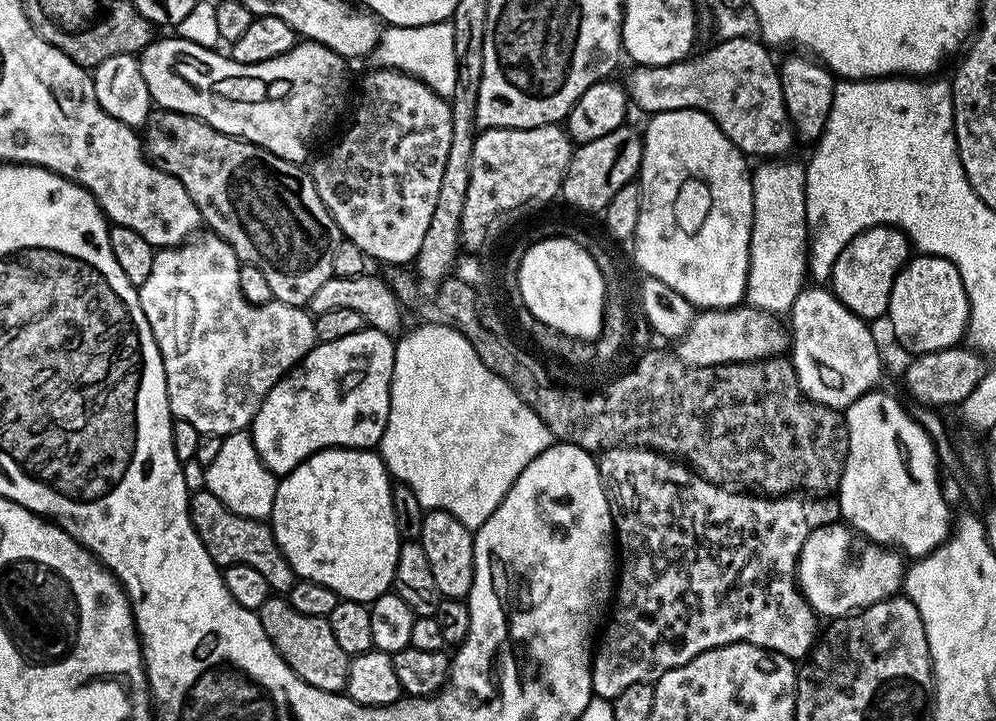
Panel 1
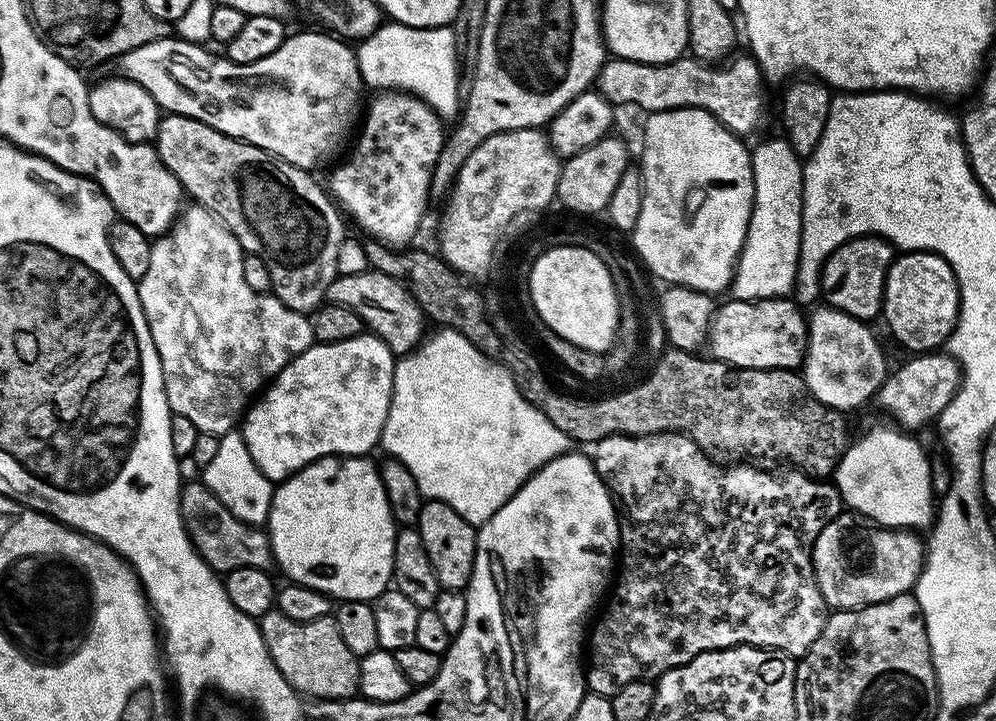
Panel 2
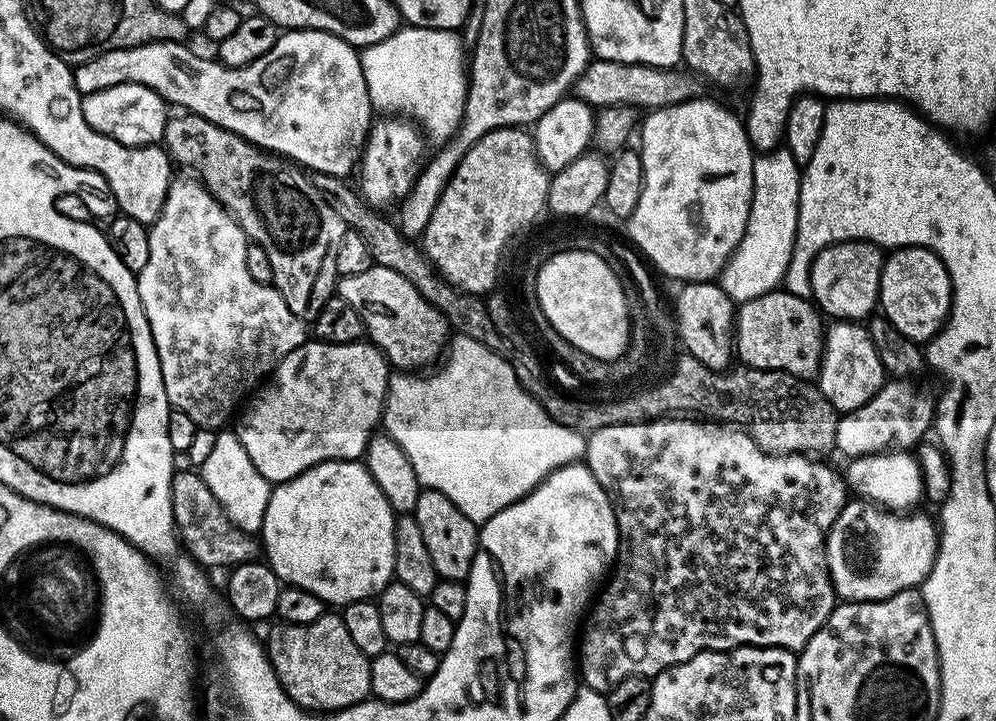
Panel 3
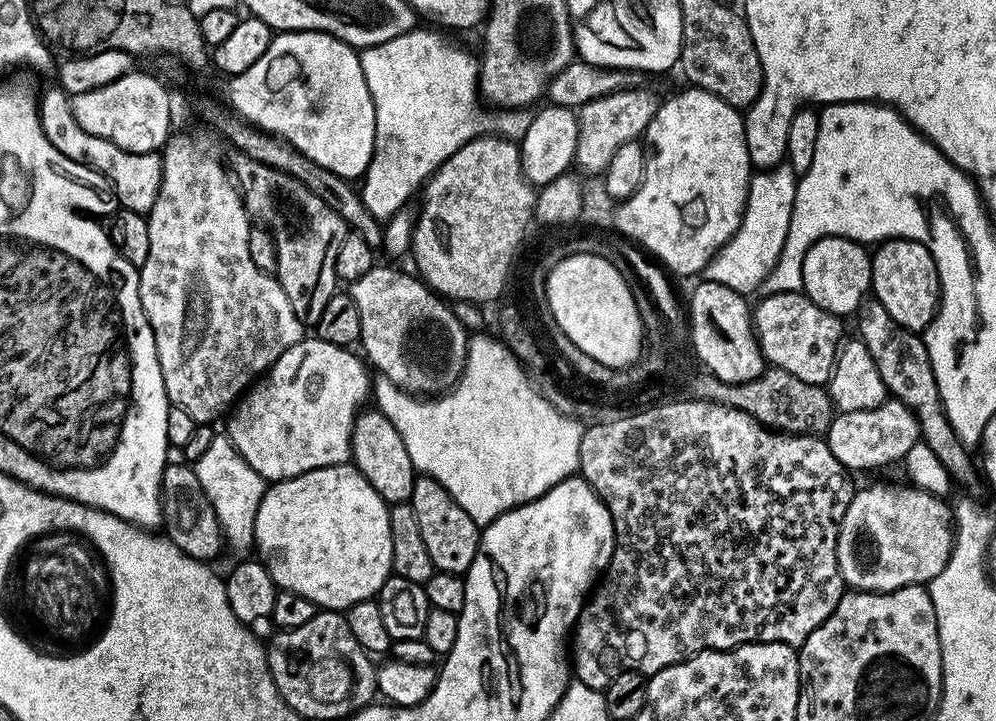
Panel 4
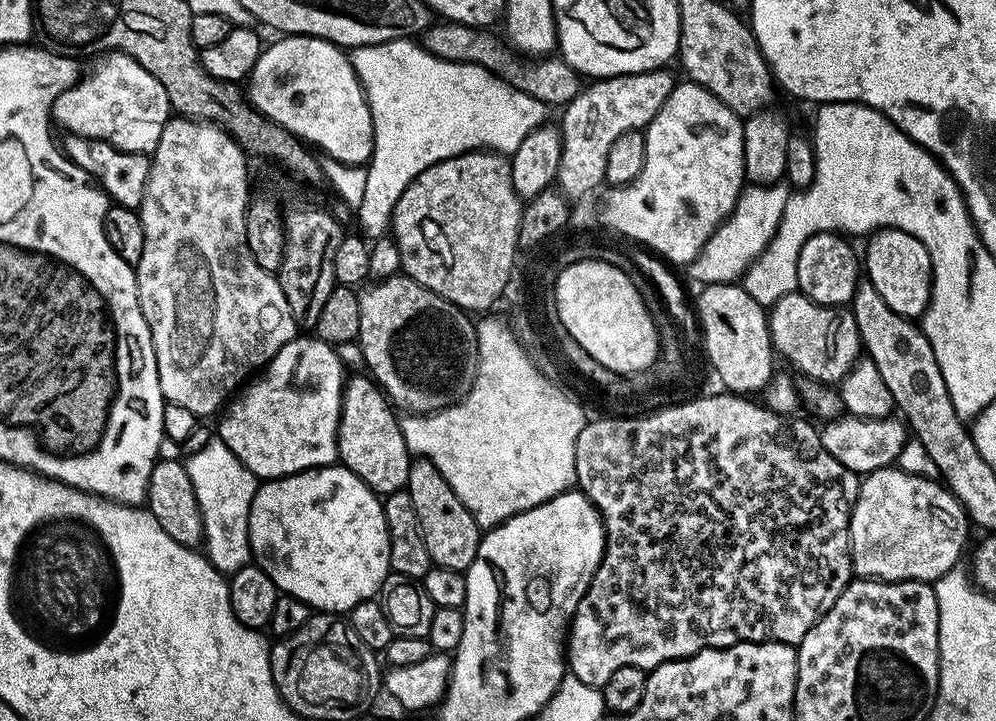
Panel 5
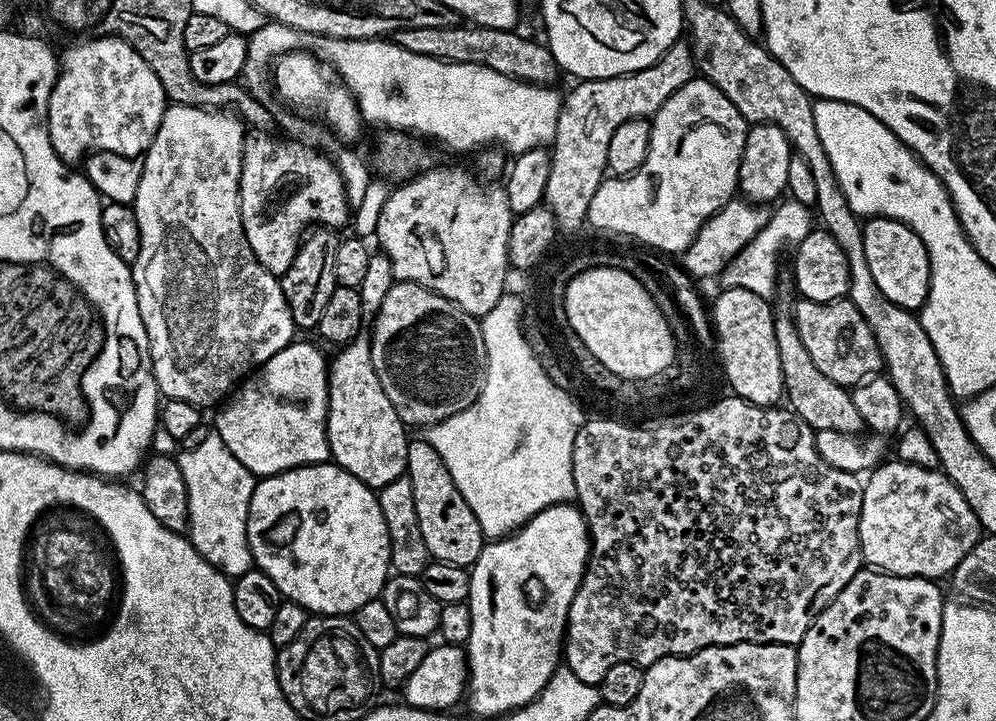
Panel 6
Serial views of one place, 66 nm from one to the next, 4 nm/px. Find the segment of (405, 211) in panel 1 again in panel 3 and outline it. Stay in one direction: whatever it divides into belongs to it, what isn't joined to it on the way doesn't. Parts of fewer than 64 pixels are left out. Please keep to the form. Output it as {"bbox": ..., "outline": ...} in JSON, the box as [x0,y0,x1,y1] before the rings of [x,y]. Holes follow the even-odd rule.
{"bbox":[358,114,425,210],"outline":[[[388,114],[377,119],[368,131],[368,140],[358,165],[360,186],[358,192],[372,209],[387,210],[392,203],[403,201],[412,189],[416,177],[425,163],[423,131],[411,119]],[[384,119],[384,120],[380,120]],[[396,200],[396,201],[395,201]]]}

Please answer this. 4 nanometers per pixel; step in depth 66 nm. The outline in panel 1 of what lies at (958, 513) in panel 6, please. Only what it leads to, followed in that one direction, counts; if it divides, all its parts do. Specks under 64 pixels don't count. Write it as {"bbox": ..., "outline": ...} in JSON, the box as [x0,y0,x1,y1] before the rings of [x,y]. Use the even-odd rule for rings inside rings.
{"bbox":[796,522,906,618],"outline":[[[843,522],[815,528],[806,538],[800,551],[800,561],[796,563],[798,587],[812,611],[820,618],[851,616],[853,612],[859,612],[861,608],[868,608],[872,604],[887,600],[889,596],[897,595],[901,591],[905,571],[906,560],[899,551],[882,544],[873,544],[871,540]]]}

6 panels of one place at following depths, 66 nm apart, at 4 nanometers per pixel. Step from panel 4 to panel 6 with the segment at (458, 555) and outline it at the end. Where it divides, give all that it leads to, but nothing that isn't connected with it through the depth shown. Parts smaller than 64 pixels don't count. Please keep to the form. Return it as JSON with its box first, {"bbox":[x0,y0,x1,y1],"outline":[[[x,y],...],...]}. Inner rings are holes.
{"bbox":[408,438,486,568],"outline":[[[427,438],[409,439],[408,471],[410,486],[414,486],[414,506],[418,510],[418,526],[422,526],[422,538],[426,538],[429,557],[441,564],[453,564],[468,568],[475,564],[484,549],[486,537],[478,526],[478,518],[474,518],[474,510],[462,498],[458,486],[454,486],[454,478],[450,478],[450,470],[446,470],[446,462],[434,450]]]}

